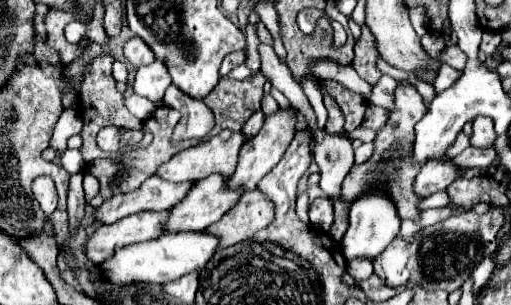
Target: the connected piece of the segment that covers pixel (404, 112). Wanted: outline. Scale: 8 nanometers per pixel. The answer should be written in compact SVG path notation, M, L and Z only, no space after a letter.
M397 80L395 108L389 112L389 120L385 122L385 128L381 128L377 132L373 156L367 162L363 162L363 164L355 164L349 170L349 174L343 180L343 200L333 200L333 204L335 204L335 222L333 222L331 230L329 230L329 234L335 240L341 240L343 234L345 234L349 206L353 204L355 198L359 198L371 186L385 188L391 194L393 202L397 204L397 212L399 212L401 220L405 220L405 218L417 220L417 216L419 216L419 210L417 210L419 198L413 192L413 180L415 180L415 176L417 176L417 172L419 172L421 166L411 162L411 150L409 148L413 146L413 140L415 140L413 126L425 116L425 112L427 112L427 106L423 104L423 98L415 90L415 86L409 80Z

